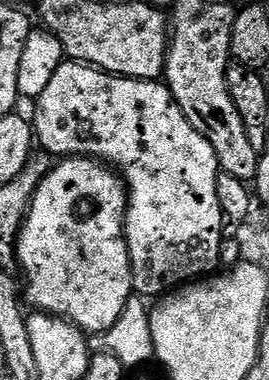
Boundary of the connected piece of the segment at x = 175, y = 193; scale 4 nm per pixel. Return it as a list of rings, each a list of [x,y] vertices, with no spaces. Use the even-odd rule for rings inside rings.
[[[63,62],[60,70],[56,70],[56,75],[52,82],[48,82],[44,94],[36,97],[34,116],[32,123],[37,143],[41,151],[50,153],[55,158],[89,158],[99,162],[105,162],[122,177],[126,191],[126,245],[130,255],[130,275],[132,277],[132,288],[139,297],[161,298],[171,290],[189,284],[207,274],[215,271],[214,267],[219,267],[220,246],[224,239],[222,231],[222,211],[220,210],[220,198],[216,198],[216,178],[220,171],[218,159],[208,146],[208,142],[199,132],[188,122],[188,118],[180,110],[180,106],[174,100],[174,95],[166,87],[165,83],[158,80],[134,80],[130,76],[114,76],[111,72],[104,72],[100,68],[89,64],[79,64],[77,62]]]

